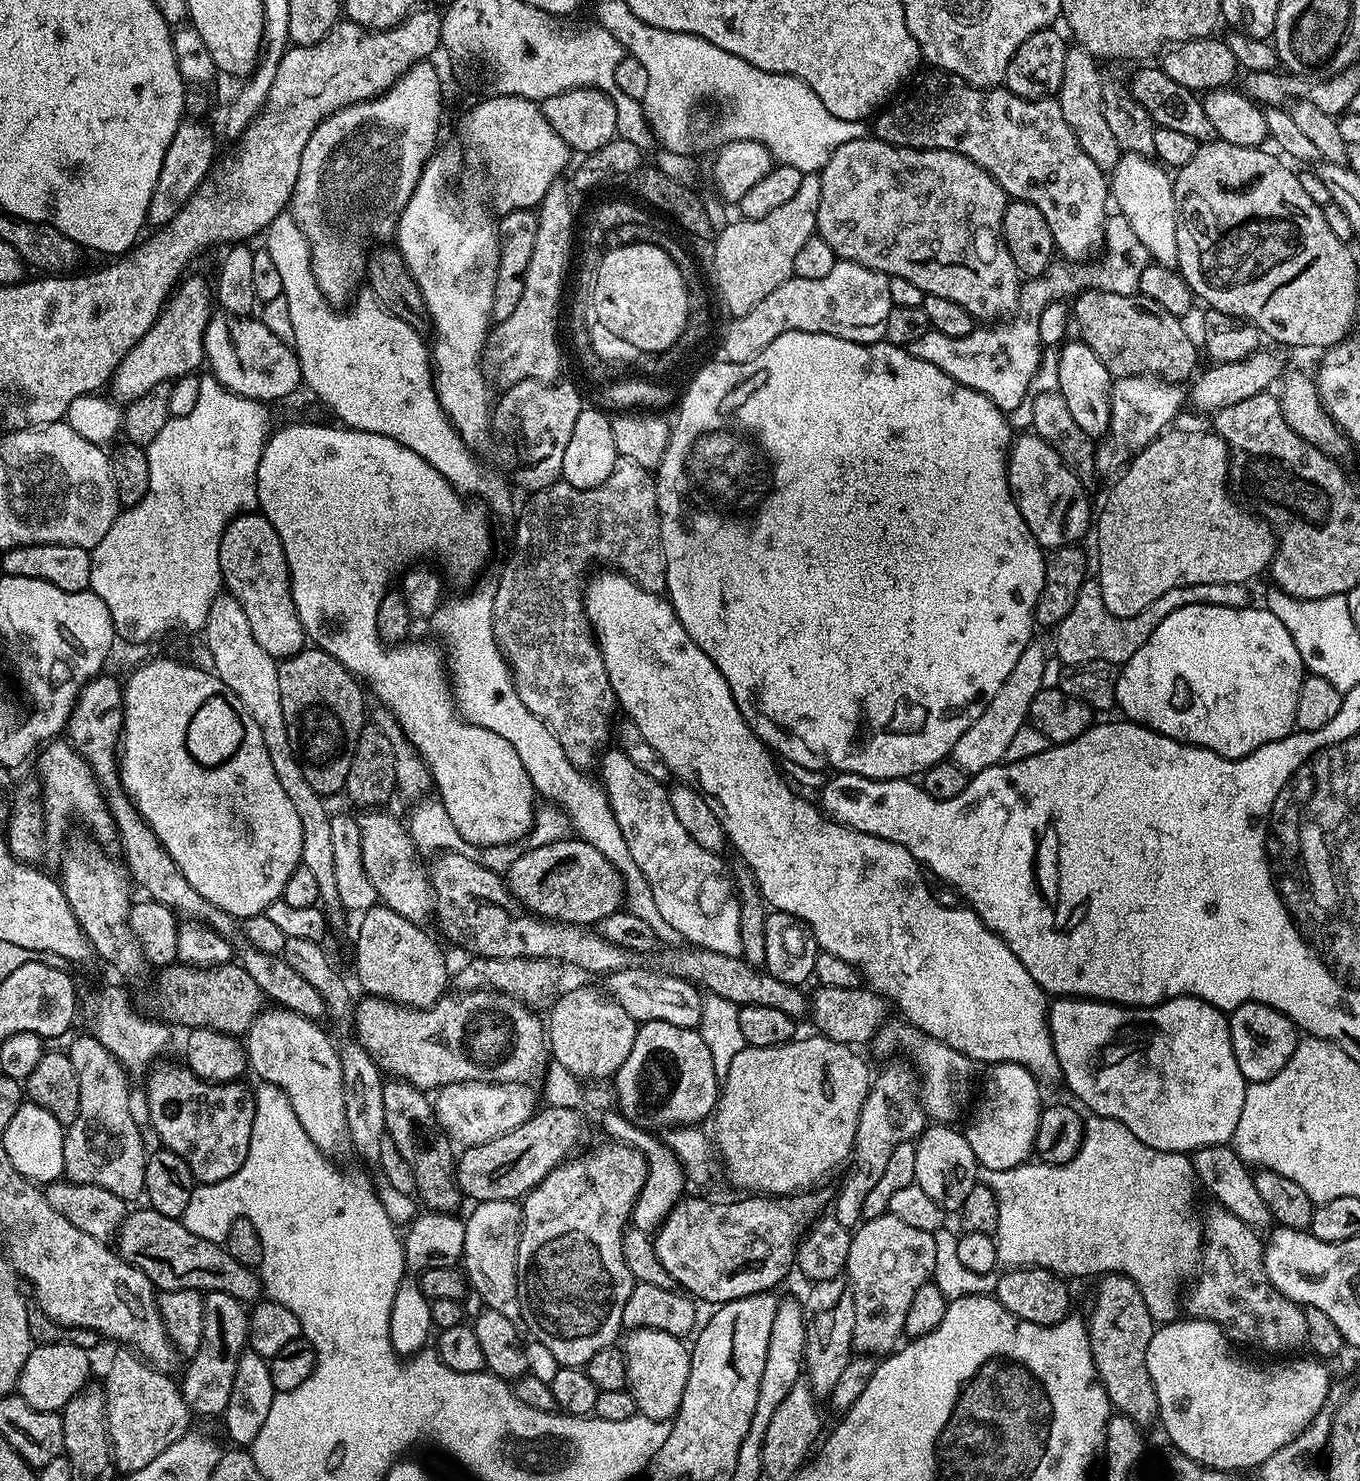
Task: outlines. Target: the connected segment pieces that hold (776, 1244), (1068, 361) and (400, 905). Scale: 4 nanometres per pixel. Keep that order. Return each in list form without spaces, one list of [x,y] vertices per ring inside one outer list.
[[[812,1194],[776,1199],[748,1198],[752,1200],[736,1200],[733,1204],[715,1204],[696,1196],[681,1198],[654,1232],[658,1262],[687,1295],[700,1302],[705,1300],[711,1306],[728,1304],[759,1292],[772,1292],[787,1278],[788,1271],[793,1271],[802,1233],[817,1219],[819,1208],[824,1204],[822,1197],[808,1195]]]
[[[1079,338],[1069,339],[1059,352],[1060,356],[1055,357],[1058,391],[1062,398],[1066,398],[1074,422],[1078,422],[1078,426],[1089,438],[1099,441],[1107,436],[1110,426],[1114,378],[1106,366],[1102,366],[1102,358],[1098,358],[1098,354],[1094,354],[1094,350],[1090,350],[1090,346],[1086,346]]]
[[[368,810],[359,817],[362,834],[362,866],[374,882],[379,903],[402,914],[410,922],[424,926],[434,916],[434,893],[430,872],[420,865],[418,849],[408,833],[407,827],[396,816],[384,812],[388,810]]]

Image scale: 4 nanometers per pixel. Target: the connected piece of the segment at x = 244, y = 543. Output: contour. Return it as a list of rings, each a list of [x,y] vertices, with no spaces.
[[[259,511],[235,516],[226,526],[218,550],[223,587],[242,606],[254,639],[277,662],[298,654],[306,646],[304,627],[292,597],[292,575],[286,562],[278,530]]]

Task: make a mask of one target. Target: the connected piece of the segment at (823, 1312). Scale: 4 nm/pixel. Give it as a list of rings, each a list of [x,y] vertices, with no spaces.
[[[843,1275],[835,1276],[833,1280],[817,1280],[811,1288],[808,1304],[806,1300],[810,1315],[806,1320],[808,1341],[804,1347],[804,1372],[807,1383],[812,1385],[817,1397],[828,1398],[838,1382],[838,1374],[842,1373],[854,1355],[854,1298]]]

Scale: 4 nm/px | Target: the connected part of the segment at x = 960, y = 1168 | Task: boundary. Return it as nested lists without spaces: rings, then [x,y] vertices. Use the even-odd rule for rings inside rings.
[[[928,1126],[916,1144],[914,1170],[916,1183],[938,1202],[945,1210],[959,1210],[962,1202],[970,1195],[970,1190],[978,1183],[978,1165],[974,1158],[974,1150],[970,1150],[970,1142],[963,1131],[955,1132],[952,1126]]]

